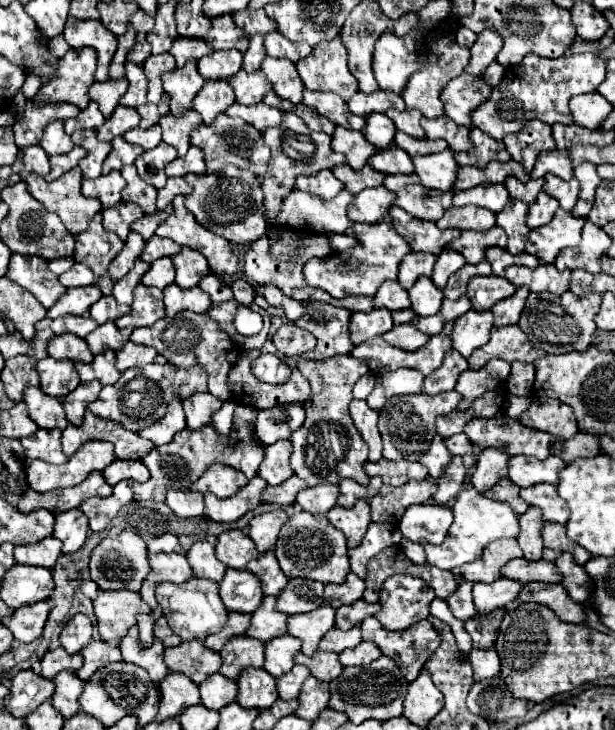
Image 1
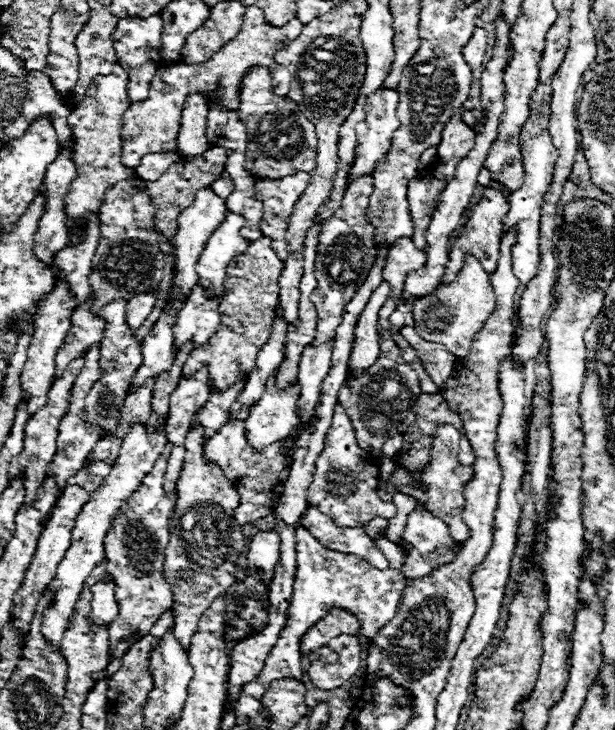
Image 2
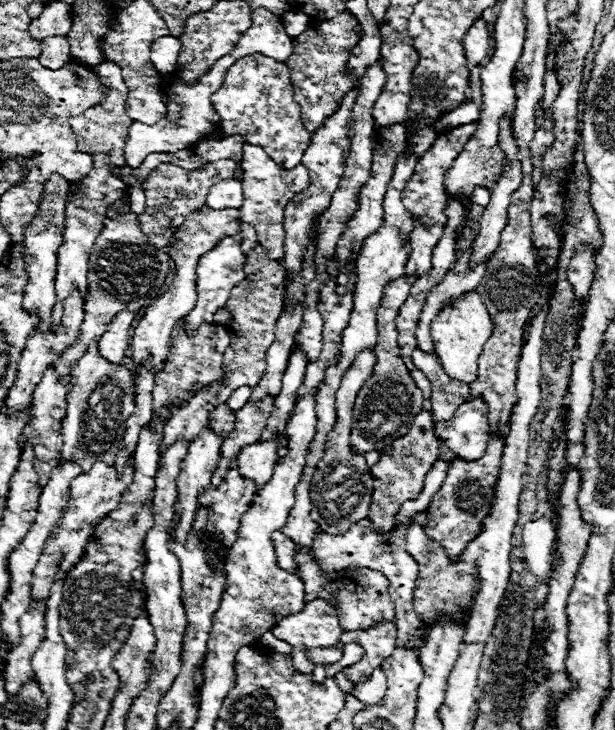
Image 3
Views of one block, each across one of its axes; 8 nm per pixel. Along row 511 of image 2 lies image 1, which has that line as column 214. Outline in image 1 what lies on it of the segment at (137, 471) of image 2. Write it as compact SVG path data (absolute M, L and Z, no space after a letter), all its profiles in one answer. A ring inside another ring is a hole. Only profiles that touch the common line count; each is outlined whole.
M206 80L206 84L202 86L202 90L194 100L194 110L200 112L204 124L212 124L214 118L226 112L232 102L234 102L232 88L226 80L218 80L218 82Z

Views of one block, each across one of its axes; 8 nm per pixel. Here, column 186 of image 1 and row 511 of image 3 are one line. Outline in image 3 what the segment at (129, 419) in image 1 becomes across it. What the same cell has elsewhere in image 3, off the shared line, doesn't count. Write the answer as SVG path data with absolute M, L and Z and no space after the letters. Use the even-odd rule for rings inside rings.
M424 408L412 422L408 436L402 436L400 440L394 440L388 448L384 448L380 462L374 464L370 470L374 476L374 492L372 492L370 512L368 512L372 530L390 532L394 528L392 516L398 514L402 502L414 500L420 494L426 472L432 468L438 456L440 456L440 440L432 432L432 418L430 418L430 412Z

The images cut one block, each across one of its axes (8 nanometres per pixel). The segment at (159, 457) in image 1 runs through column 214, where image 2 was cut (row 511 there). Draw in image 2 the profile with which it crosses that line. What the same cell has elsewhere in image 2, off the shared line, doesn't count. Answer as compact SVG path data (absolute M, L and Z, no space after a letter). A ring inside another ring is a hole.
M442 424L436 428L436 436L430 448L430 464L428 468L422 472L420 480L416 484L412 484L412 488L400 488L400 492L414 496L418 502L424 504L424 508L428 508L434 516L442 518L448 528L450 528L450 536L456 542L464 542L470 536L468 526L462 520L462 512L464 512L464 486L472 480L474 470L472 466L462 466L456 460L456 430L448 424Z

